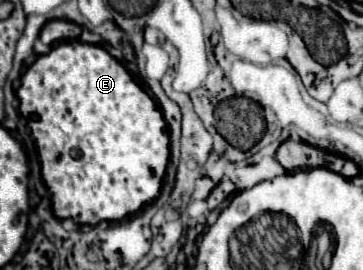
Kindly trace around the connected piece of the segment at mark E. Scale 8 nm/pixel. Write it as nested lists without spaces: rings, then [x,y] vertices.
[[[69,41],[69,43],[55,45],[47,55],[41,55],[25,71],[25,75],[21,77],[21,87],[17,91],[17,97],[21,101],[19,113],[27,119],[27,125],[37,141],[37,151],[39,151],[39,159],[41,159],[41,175],[53,195],[53,213],[59,219],[73,219],[75,223],[81,223],[81,225],[97,225],[99,221],[117,221],[117,219],[123,219],[125,215],[139,211],[145,203],[151,203],[159,195],[165,167],[169,161],[169,127],[167,127],[159,107],[153,103],[153,99],[133,81],[129,71],[115,57],[111,57],[105,49],[101,49],[97,45],[81,43],[81,41]]]

